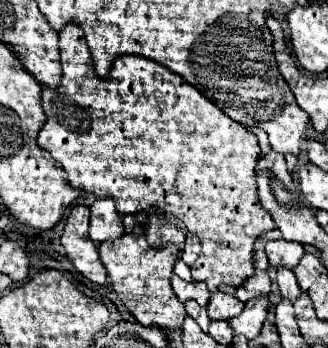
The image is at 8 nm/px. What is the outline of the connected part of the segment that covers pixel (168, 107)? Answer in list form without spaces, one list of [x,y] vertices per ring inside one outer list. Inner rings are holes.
[[[77,23],[63,25],[59,49],[63,79],[55,89],[43,87],[47,121],[37,135],[39,147],[47,149],[61,163],[71,187],[95,193],[97,197],[113,197],[121,215],[159,207],[163,213],[177,217],[201,241],[201,257],[191,265],[191,275],[195,281],[205,281],[211,293],[219,291],[221,285],[241,287],[255,273],[253,245],[257,237],[275,227],[273,217],[257,201],[255,163],[261,155],[257,137],[217,109],[183,77],[155,61],[121,55],[115,59],[109,77],[99,79]]]

